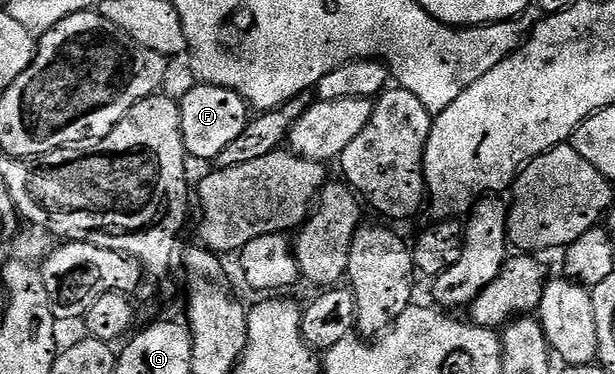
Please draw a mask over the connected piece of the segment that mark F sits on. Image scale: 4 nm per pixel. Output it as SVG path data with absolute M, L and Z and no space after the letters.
M203 82L195 85L184 97L179 97L180 117L182 118L182 136L184 151L196 160L215 162L218 154L246 130L250 119L250 105L234 90L214 86Z

